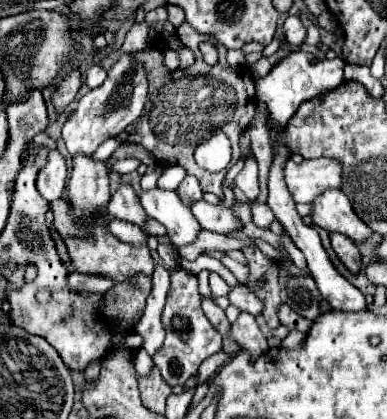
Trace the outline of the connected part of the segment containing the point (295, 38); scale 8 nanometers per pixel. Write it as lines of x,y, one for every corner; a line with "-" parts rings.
286,17
286,21
284,21
284,25
282,25
282,31
284,31
284,39
286,39
286,43
290,43
290,45
302,45
304,43
304,37
306,37
306,29
302,27
302,23
300,23
300,19
298,17

